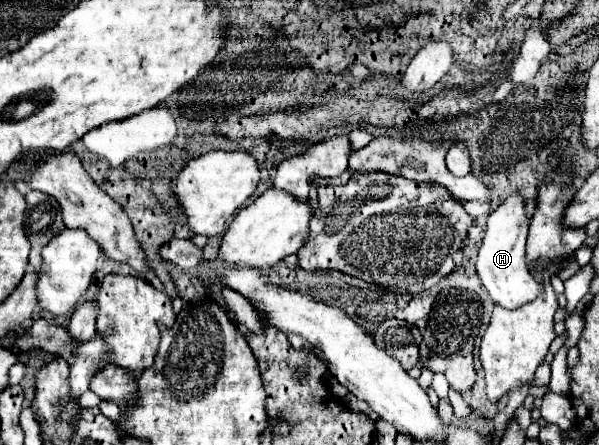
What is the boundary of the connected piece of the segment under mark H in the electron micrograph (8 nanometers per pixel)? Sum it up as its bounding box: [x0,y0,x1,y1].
[476,191,540,309]

